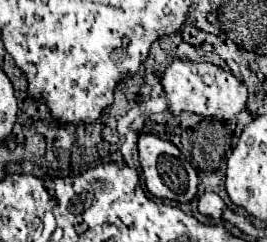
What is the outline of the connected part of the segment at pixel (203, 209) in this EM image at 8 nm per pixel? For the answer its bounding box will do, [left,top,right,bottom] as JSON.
[199,191,227,219]

